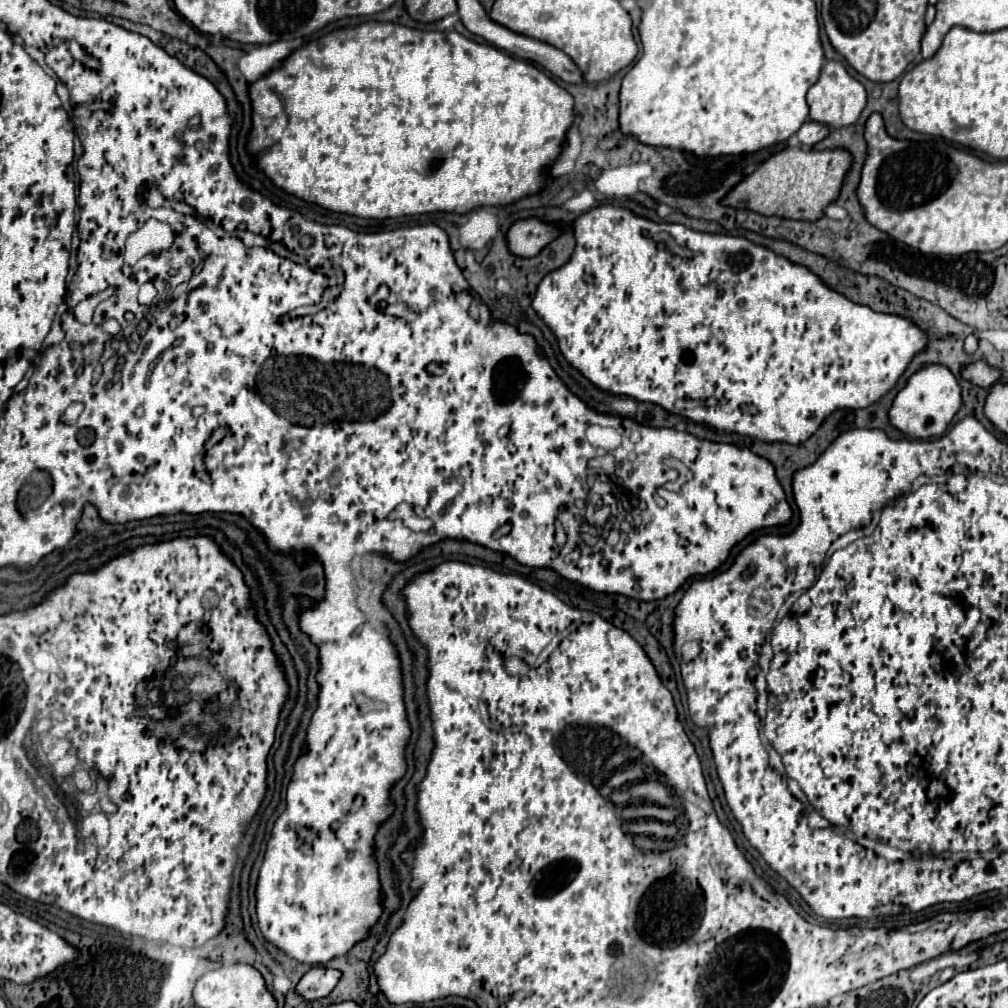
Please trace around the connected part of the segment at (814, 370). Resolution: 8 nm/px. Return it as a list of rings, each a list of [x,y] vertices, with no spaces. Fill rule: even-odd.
[[[599,205],[575,219],[575,239],[577,247],[571,261],[561,269],[547,273],[539,283],[539,289],[533,299],[533,309],[555,331],[561,353],[567,357],[567,361],[573,367],[577,367],[591,383],[605,391],[661,405],[669,413],[699,423],[703,421],[719,431],[735,431],[761,441],[807,441],[831,411],[861,409],[873,405],[879,397],[883,397],[889,389],[895,387],[897,379],[901,377],[913,355],[925,349],[923,331],[909,319],[875,313],[869,307],[851,303],[843,295],[823,285],[821,279],[815,277],[809,269],[795,265],[785,257],[779,257],[773,251],[759,247],[743,237],[697,233],[677,223],[653,223],[649,219],[633,215],[623,207]]]

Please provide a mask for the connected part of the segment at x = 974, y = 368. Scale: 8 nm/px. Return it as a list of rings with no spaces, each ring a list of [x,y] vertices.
[[[979,361],[979,363],[973,363],[973,365],[965,367],[965,369],[963,369],[963,377],[969,379],[971,383],[975,383],[975,385],[991,387],[991,385],[997,381],[999,373],[997,373],[995,369],[991,369],[987,363]]]

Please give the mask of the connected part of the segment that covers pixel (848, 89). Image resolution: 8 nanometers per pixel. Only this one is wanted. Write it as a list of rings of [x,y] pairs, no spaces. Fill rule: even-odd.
[[[827,61],[821,69],[821,75],[817,79],[815,85],[809,87],[807,91],[807,103],[809,103],[809,119],[811,121],[817,121],[817,123],[823,123],[831,129],[835,127],[845,127],[845,125],[853,125],[859,117],[859,113],[863,111],[865,107],[865,99],[867,99],[867,93],[865,93],[865,87],[853,79],[845,67],[837,61]]]

